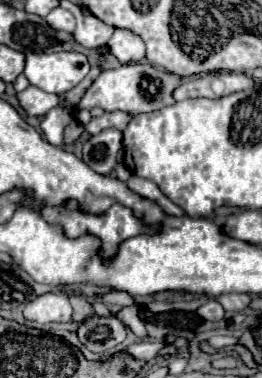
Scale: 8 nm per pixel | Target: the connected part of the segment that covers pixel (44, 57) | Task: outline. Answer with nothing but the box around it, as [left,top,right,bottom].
[24,51,90,95]

